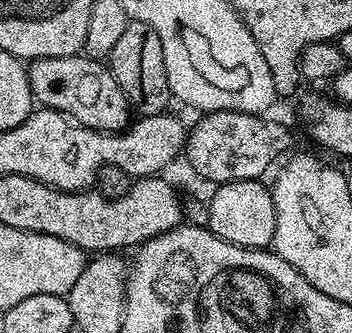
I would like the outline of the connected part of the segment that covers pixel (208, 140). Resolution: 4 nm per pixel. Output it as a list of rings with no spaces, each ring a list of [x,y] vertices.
[[[221,110],[206,112],[186,136],[184,156],[190,167],[213,185],[233,180],[261,179],[273,161],[295,143],[290,129],[261,115],[242,111]]]

